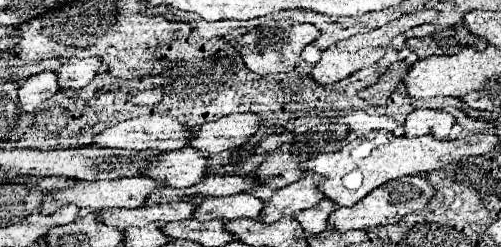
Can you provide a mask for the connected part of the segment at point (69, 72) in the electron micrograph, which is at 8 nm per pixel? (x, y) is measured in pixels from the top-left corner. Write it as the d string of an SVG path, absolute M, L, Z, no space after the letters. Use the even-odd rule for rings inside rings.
M70 57L58 69L58 83L60 83L60 87L82 89L96 77L100 67L102 67L102 59L100 57L90 57L90 59Z

